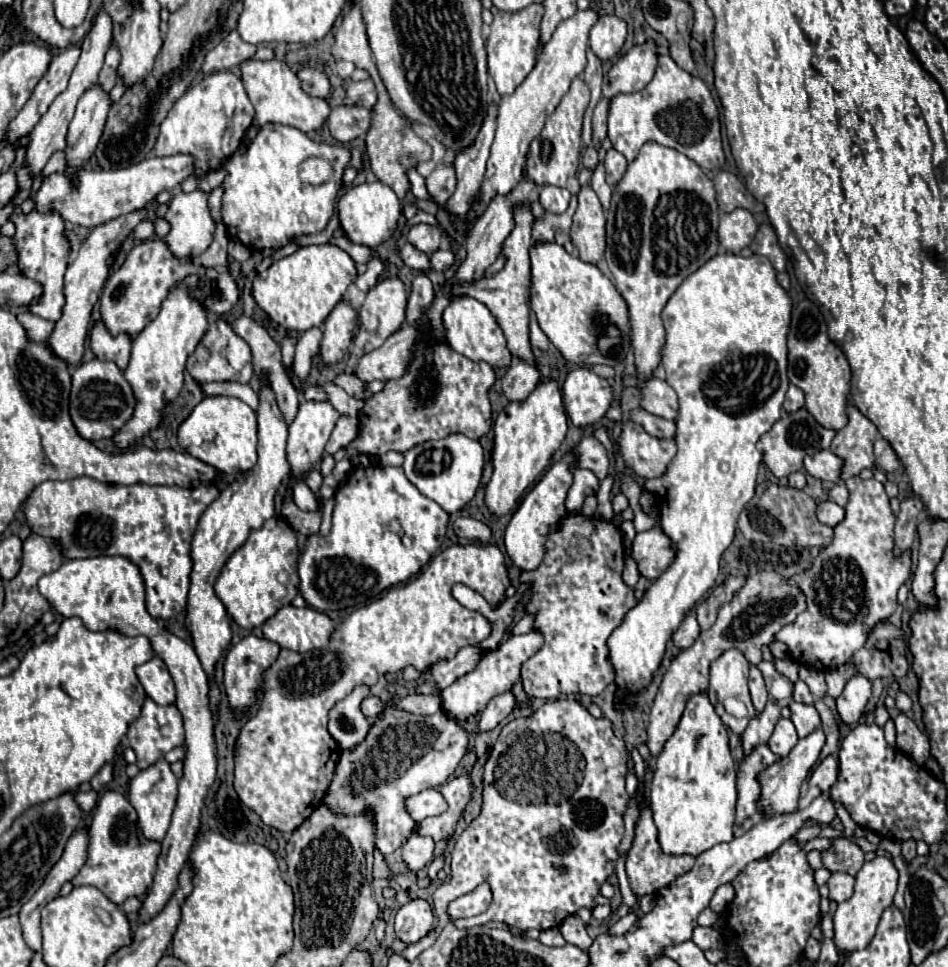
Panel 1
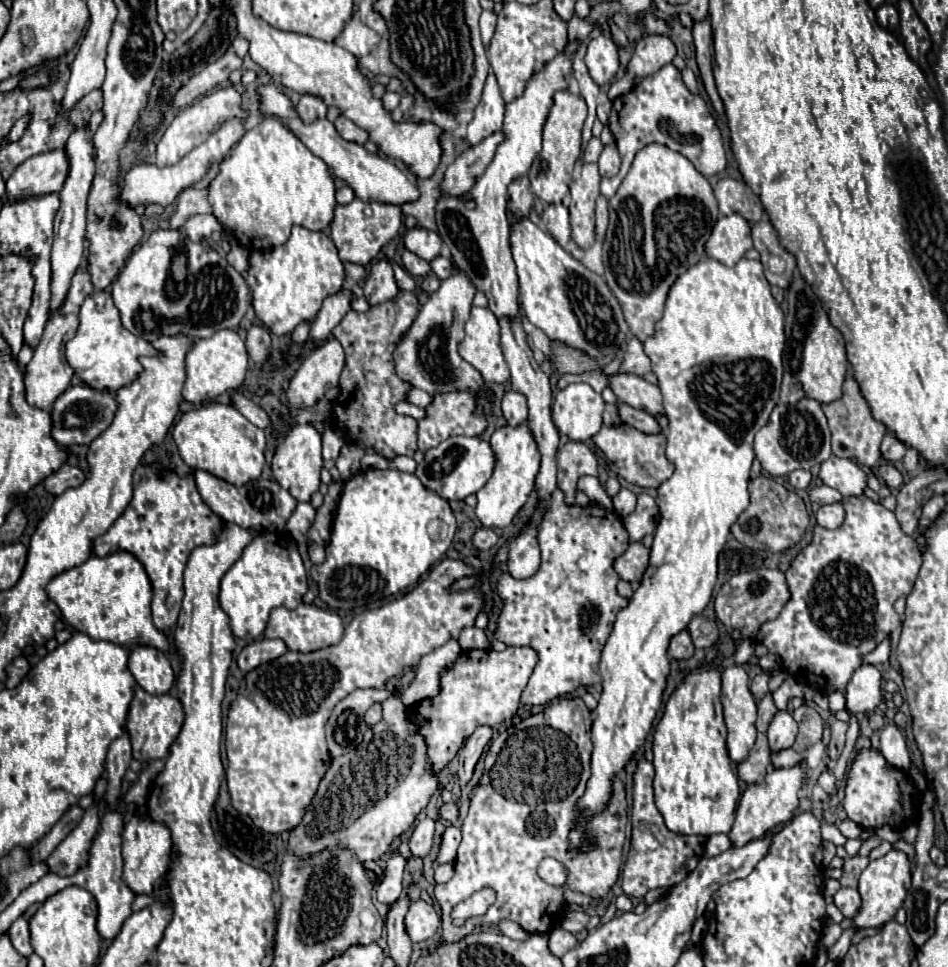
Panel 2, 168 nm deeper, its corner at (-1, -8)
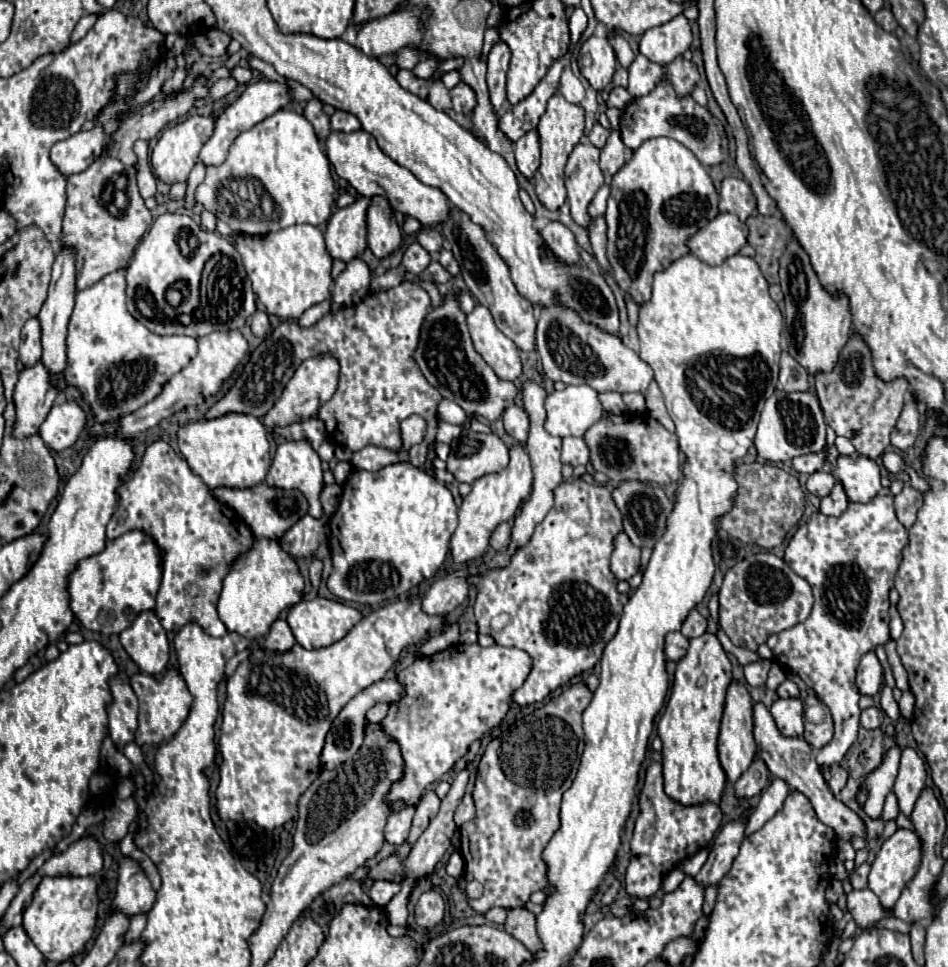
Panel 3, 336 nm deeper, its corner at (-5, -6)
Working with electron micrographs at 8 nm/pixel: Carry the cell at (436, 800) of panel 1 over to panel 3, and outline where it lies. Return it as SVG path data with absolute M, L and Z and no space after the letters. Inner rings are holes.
M466 794L466 796L462 798L462 802L460 802L460 806L456 808L454 822L456 822L458 826L462 826L464 822L468 822L468 820L472 820L472 818L474 818L474 802L472 802L472 796Z

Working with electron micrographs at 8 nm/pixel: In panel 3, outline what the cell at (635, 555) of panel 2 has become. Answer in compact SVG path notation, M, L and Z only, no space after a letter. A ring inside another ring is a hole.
M624 532L614 540L610 570L618 580L630 580L640 572L640 548L634 546Z

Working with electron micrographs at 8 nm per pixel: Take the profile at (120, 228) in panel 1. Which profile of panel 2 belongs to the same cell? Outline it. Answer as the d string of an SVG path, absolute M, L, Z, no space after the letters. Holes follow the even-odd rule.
M82 264L78 268L78 272L74 274L74 278L72 278L72 286L70 286L70 292L66 296L66 302L62 304L62 308L60 308L58 314L50 316L50 322L44 328L42 340L40 340L38 348L34 350L34 356L32 356L30 364L24 370L26 402L30 402L30 406L40 408L40 410L50 410L52 404L54 404L54 400L70 386L74 370L70 368L70 364L64 358L64 346L66 346L66 342L70 338L74 338L76 328L78 328L78 310L80 310L84 298L88 294L92 294L92 292L94 292L94 288L90 284L90 274L86 272L86 264Z

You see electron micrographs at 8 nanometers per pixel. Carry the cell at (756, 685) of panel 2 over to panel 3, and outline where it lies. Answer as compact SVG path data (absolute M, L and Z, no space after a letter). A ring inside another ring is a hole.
M770 660L752 662L752 664L744 666L746 682L748 682L750 686L764 686L764 684L766 684L766 678L768 678L768 670L770 670Z

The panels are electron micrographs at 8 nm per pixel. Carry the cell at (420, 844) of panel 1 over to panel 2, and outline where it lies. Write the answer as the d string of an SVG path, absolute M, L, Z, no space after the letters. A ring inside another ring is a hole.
M424 818L416 824L412 836L410 836L410 852L414 856L428 856L428 852L434 846L434 820L432 818Z

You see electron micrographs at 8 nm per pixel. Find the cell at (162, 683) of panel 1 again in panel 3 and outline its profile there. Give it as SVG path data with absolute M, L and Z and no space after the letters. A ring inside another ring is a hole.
M142 612L134 624L120 634L120 644L142 672L158 676L166 670L170 644L154 612Z

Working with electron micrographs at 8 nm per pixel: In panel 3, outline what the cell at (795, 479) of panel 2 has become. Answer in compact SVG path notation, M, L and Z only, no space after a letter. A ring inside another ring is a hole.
M824 454L818 456L798 456L798 460L792 460L792 466L800 474L814 474L824 464Z

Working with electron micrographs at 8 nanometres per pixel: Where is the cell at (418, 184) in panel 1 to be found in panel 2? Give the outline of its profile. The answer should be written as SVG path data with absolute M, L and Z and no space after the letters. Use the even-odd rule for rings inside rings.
M580 42L568 44L552 62L548 62L538 74L532 76L524 94L506 106L502 128L506 140L498 146L494 160L470 190L470 198L476 200L476 208L464 208L464 204L454 196L442 196L436 206L438 234L448 246L452 262L470 278L470 284L476 288L476 292L482 292L488 298L488 308L498 320L516 318L518 314L518 274L514 270L514 260L508 246L506 220L508 184L530 170L532 160L542 148L542 126L552 106L552 96L554 92L566 88L566 78L572 76L572 58L578 44Z

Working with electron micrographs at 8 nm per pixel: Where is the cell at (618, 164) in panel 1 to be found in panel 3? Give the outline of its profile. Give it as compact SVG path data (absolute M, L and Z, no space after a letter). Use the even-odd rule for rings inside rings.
M612 130L606 146L600 152L600 168L604 174L614 176L626 164L626 146L620 140L620 132Z

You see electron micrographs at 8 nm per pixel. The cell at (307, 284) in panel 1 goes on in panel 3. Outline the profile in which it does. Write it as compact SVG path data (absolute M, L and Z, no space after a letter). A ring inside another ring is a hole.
M294 224L290 228L270 232L266 236L240 234L238 240L236 240L236 250L240 252L246 274L252 280L254 294L264 304L266 312L278 316L282 322L298 320L308 308L312 308L314 304L320 304L320 302L330 298L330 290L332 290L332 284L334 284L332 274L330 274L332 272L332 256L326 250L324 234L316 226L312 226L312 224Z

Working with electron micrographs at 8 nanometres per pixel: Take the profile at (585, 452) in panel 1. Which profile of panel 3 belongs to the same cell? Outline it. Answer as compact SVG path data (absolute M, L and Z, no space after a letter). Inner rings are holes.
M568 436L562 442L562 462L564 464L572 464L572 466L580 466L580 464L588 464L590 462L590 448L584 442L584 438L576 438L576 436Z

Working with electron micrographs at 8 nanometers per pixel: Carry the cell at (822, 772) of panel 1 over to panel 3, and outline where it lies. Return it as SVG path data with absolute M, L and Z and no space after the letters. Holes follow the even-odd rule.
M832 766L832 778L830 778L828 786L830 786L830 790L832 790L834 794L838 794L838 792L846 786L846 780L848 780L846 770L840 768L840 766Z

